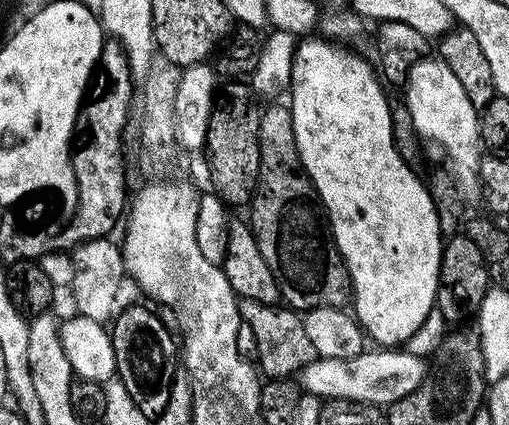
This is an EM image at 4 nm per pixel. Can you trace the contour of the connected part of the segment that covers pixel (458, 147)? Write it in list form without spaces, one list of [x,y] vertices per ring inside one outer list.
[[[426,56],[411,66],[404,85],[404,97],[417,135],[423,141],[428,140],[434,143],[446,156],[461,195],[468,200],[471,200],[474,196],[479,197],[482,192],[480,188],[480,162],[484,155],[480,137],[480,114],[468,99],[466,92],[463,91],[458,76],[450,71],[450,66],[445,64],[444,61],[434,56]]]

